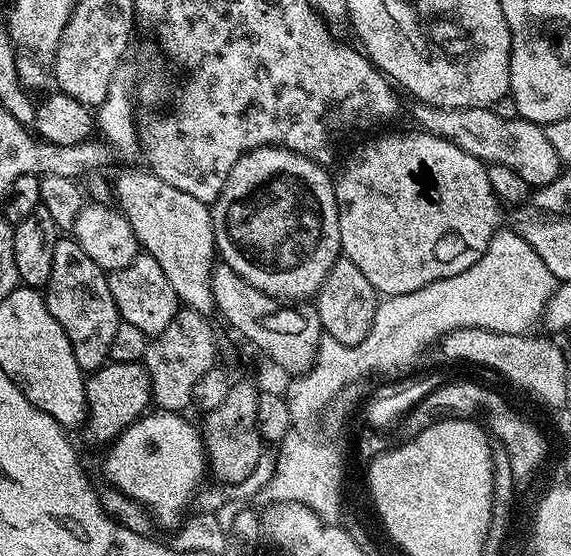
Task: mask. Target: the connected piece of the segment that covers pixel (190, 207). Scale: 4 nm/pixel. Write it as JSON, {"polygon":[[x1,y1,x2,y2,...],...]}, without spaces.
{"polygon":[[150,170,123,171,113,179,113,199,118,210,133,225,133,233,137,237,140,248,161,265,169,285,173,285,173,293,177,293,180,304,193,311,206,312,212,306,211,302,211,270,217,262,215,250,215,234,211,220,211,208,208,204,197,201,197,197,189,197,189,193,181,193,181,189,173,189,161,177,152,175]]}

